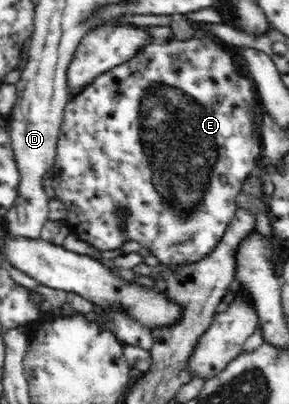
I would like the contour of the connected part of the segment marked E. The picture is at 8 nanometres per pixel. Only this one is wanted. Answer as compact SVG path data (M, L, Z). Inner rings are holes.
M209 36L203 40L187 40L179 42L171 38L165 43L156 41L143 47L128 61L115 66L113 70L99 75L93 82L89 83L79 94L75 94L66 104L65 112L60 127L57 152L53 170L53 181L55 197L63 202L67 210L65 224L76 233L83 242L89 243L99 251L117 250L129 241L138 242L141 247L147 248L153 254L159 266L191 266L206 259L216 249L217 244L223 238L228 224L235 218L237 206L237 195L240 193L244 180L255 168L255 161L261 156L260 133L255 128L251 110L253 110L253 82L245 76L237 74L233 66L233 58L217 46ZM126 208L128 217L126 223L121 226L119 217L115 210Z

